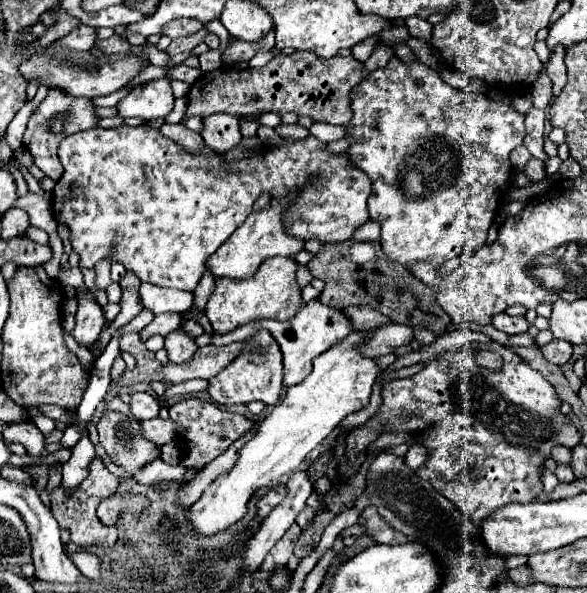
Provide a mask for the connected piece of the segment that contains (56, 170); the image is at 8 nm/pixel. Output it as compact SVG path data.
M51 90L47 94L47 98L39 104L39 108L33 112L33 116L27 122L27 130L23 136L23 146L25 150L33 156L35 166L49 178L53 178L55 182L61 178L63 174L63 166L59 162L57 156L57 148L61 144L63 138L67 138L73 132L81 132L81 130L89 130L97 126L97 116L95 116L95 106L91 104L91 100L87 98L71 98L61 94L59 90Z

